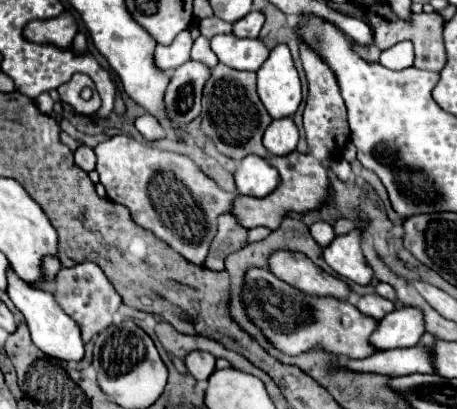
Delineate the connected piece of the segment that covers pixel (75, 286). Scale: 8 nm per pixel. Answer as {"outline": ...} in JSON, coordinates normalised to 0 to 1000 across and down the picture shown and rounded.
{"outline":[[[184,641],[184,645],[166,645],[158,655],[131,655],[131,665],[118,680],[118,699],[123,699],[118,704],[123,738],[171,787],[184,836],[197,836],[201,822],[232,807],[245,792],[249,763],[267,743],[263,719],[249,709],[245,689],[236,689],[236,680],[228,675],[228,665],[219,660],[214,645]]]}

